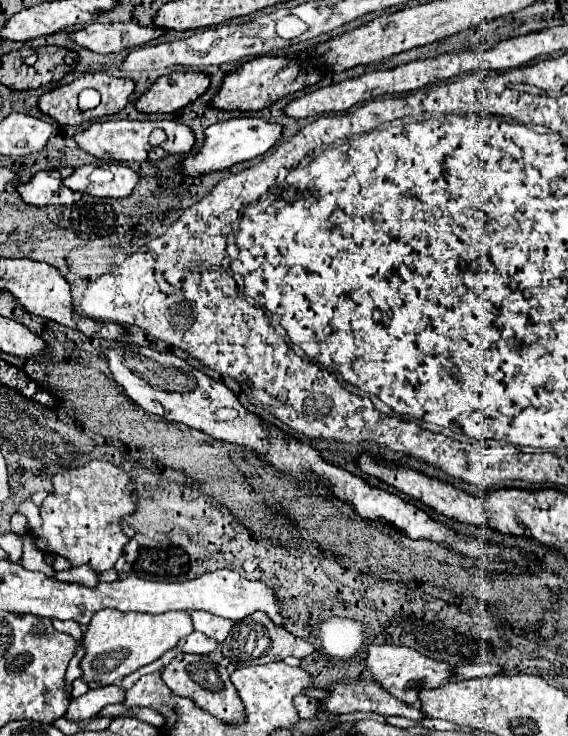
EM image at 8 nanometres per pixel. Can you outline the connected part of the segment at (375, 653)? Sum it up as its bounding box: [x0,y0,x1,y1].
[365,646,451,704]

